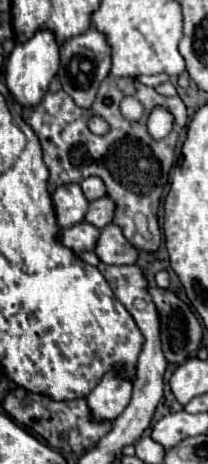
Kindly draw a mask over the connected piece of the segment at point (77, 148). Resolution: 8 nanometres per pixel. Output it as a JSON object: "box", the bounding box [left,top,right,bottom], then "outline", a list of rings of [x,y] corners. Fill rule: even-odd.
{"box":[22,76,188,252],"outline":[[[106,76],[106,80],[102,82],[96,102],[92,104],[92,108],[86,112],[84,108],[78,108],[74,104],[74,100],[70,96],[66,96],[66,92],[48,92],[40,104],[30,106],[30,108],[22,108],[22,118],[30,124],[30,128],[36,132],[42,150],[44,150],[44,162],[48,166],[50,178],[48,178],[48,190],[54,192],[60,184],[64,184],[64,180],[60,178],[62,172],[70,172],[76,170],[80,172],[84,178],[88,176],[98,176],[102,178],[110,200],[114,200],[116,210],[114,210],[114,224],[118,224],[118,228],[122,228],[122,234],[126,236],[126,240],[138,248],[138,252],[158,252],[160,248],[160,228],[158,228],[158,206],[160,206],[160,196],[168,178],[168,172],[172,168],[174,162],[174,150],[176,150],[176,142],[178,142],[178,132],[186,126],[188,116],[186,116],[186,106],[182,102],[180,96],[162,96],[158,94],[154,88],[142,86],[136,78],[114,78],[114,76]],[[110,96],[114,100],[112,106],[104,106],[102,100]],[[126,96],[134,96],[138,102],[142,102],[144,106],[144,118],[138,122],[130,122],[120,114],[118,104],[122,102],[122,98]],[[156,104],[164,104],[170,108],[170,112],[174,114],[174,130],[172,134],[168,134],[162,142],[154,142],[150,140],[148,132],[146,132],[146,118],[150,114],[150,110]],[[86,114],[88,116],[102,116],[108,124],[110,124],[110,132],[106,136],[94,136],[90,134],[90,130],[86,128]],[[136,212],[142,212],[148,218],[148,228],[152,232],[152,242],[144,240],[140,236],[140,232],[136,230],[134,224],[134,216]]]}

